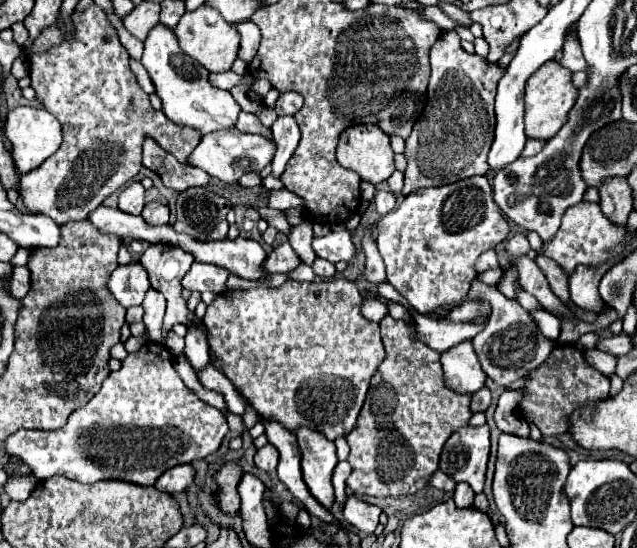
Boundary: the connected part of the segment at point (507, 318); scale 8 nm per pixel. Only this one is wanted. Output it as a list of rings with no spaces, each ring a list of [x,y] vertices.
[[[475,278],[464,301],[478,298],[489,300],[493,306],[493,312],[487,320],[485,330],[473,338],[473,346],[475,346],[479,364],[493,382],[497,382],[499,386],[507,386],[507,384],[523,378],[525,372],[541,366],[547,360],[549,352],[553,350],[553,342],[549,342],[537,330],[535,322],[529,318],[527,310],[519,306],[519,302],[507,300],[495,286],[487,286],[479,278]]]

